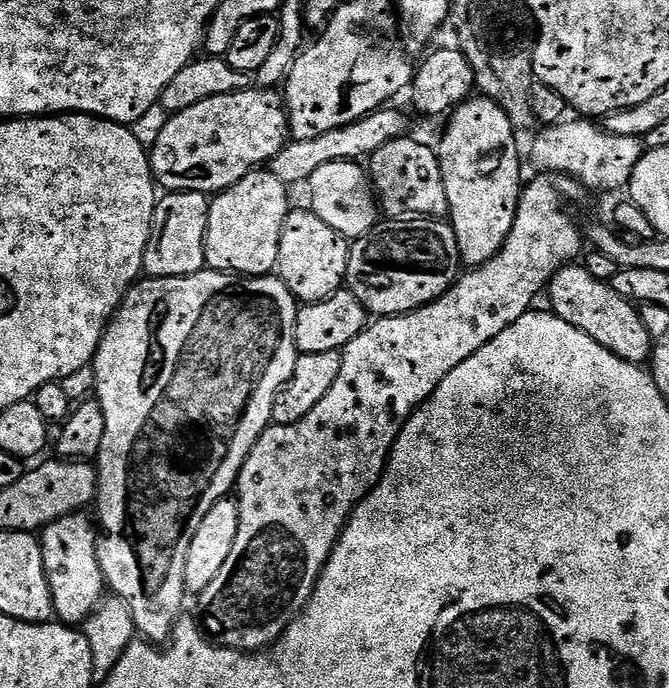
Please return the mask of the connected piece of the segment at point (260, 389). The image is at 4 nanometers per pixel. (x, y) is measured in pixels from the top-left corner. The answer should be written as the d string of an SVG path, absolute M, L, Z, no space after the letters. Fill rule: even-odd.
M205 270L189 276L158 276L141 279L128 289L124 300L116 309L115 316L108 321L108 329L100 339L94 361L94 369L96 368L94 396L100 401L102 414L106 418L106 430L98 457L99 489L94 501L94 509L96 508L97 514L100 515L99 527L102 529L96 549L105 585L115 595L121 596L126 606L130 606L137 633L145 641L157 646L171 641L172 631L177 620L181 619L183 612L180 611L183 610L184 599L186 599L184 575L186 574L186 550L190 550L190 541L198 531L202 518L206 518L210 506L214 506L214 502L225 499L237 487L237 480L247 456L255 446L256 440L272 424L276 395L284 389L284 385L294 374L296 365L298 353L294 326L297 311L298 301L279 275L237 276L231 272Z

